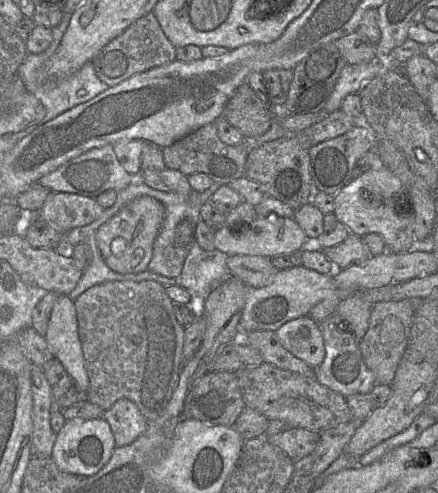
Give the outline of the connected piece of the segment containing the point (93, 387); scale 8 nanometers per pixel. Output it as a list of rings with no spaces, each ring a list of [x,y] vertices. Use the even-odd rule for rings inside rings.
[[[131,280],[107,281],[87,289],[80,296],[78,296],[73,301],[73,303],[75,305],[77,313],[78,332],[85,360],[85,368],[89,377],[89,389],[87,391],[88,400],[91,403],[98,405],[103,411],[106,411],[110,409],[117,400],[126,398],[137,405],[140,412],[143,414],[147,421],[152,421],[158,418],[166,409],[170,398],[176,388],[180,371],[185,364],[185,362],[183,362],[185,327],[180,325],[174,316],[173,301],[167,295],[165,286],[153,280],[140,282]]]

